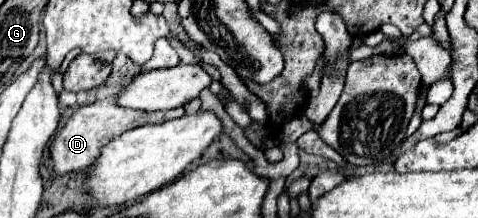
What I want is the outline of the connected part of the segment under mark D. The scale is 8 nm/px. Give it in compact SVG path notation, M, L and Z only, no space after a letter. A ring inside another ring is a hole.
M111 95L103 101L95 101L91 105L79 107L69 121L65 123L65 127L53 137L51 141L51 149L49 149L49 159L51 159L51 167L57 175L63 173L77 173L77 171L85 171L85 167L91 165L91 161L95 161L99 157L99 151L103 145L107 145L111 139L123 135L125 131L131 131L135 127L141 125L155 125L155 123L163 123L169 119L175 119L181 115L181 109L171 109L171 111L157 111L157 113L147 113L147 111L135 111L135 109L125 109L119 107L115 103L117 95Z

